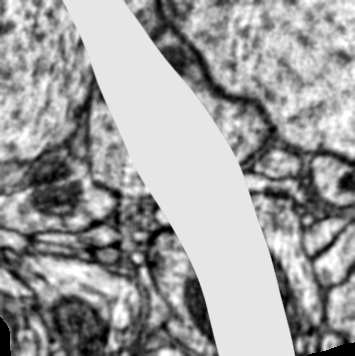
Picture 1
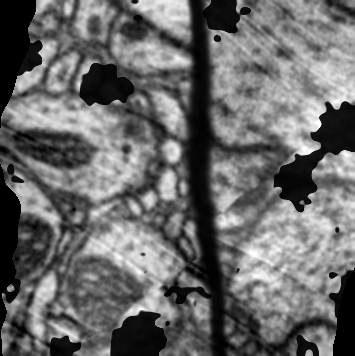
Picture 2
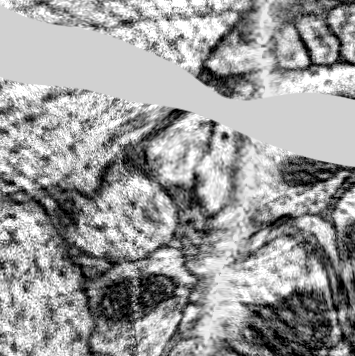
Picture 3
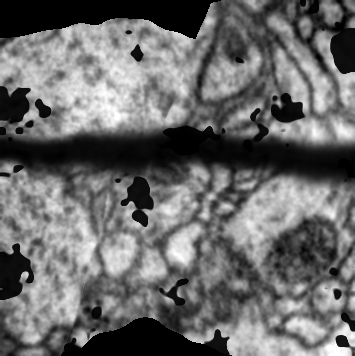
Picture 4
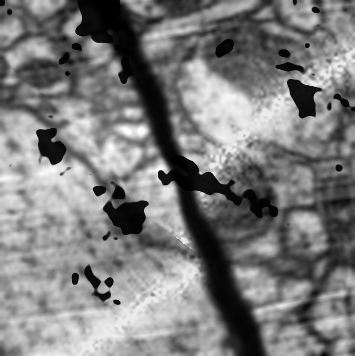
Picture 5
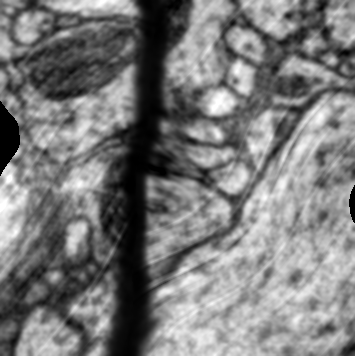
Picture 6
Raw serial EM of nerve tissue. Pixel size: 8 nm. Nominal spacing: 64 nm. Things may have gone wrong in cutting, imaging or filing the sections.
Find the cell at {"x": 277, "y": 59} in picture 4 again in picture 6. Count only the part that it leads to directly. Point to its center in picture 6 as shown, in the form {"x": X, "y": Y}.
{"x": 241, "y": 75}

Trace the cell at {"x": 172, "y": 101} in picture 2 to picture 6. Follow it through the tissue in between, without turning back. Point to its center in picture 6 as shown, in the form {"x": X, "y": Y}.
{"x": 202, "y": 154}

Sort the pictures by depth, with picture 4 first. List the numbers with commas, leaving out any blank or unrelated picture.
4, 1, 3, 2, 6, 5

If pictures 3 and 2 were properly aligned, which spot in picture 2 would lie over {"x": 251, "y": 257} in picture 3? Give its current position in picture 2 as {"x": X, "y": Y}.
{"x": 145, "y": 227}

